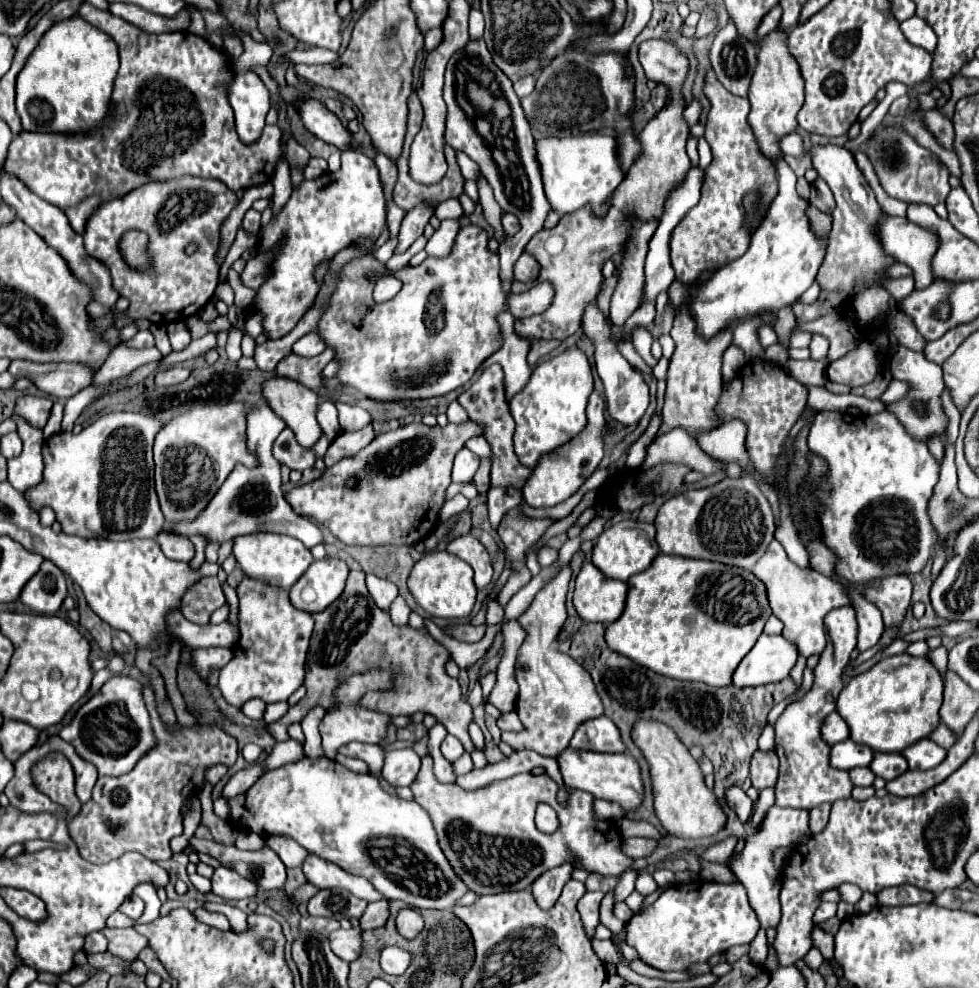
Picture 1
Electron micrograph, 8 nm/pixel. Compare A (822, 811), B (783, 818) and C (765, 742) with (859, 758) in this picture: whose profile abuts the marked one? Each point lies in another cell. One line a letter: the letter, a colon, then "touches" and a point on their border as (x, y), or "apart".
A: apart
B: apart
C: apart

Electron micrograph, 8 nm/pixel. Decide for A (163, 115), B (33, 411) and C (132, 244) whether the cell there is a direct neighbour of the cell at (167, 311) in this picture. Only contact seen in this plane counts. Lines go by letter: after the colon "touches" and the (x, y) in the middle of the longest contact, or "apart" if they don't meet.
A: touches (158, 180)
B: apart
C: touches (147, 250)

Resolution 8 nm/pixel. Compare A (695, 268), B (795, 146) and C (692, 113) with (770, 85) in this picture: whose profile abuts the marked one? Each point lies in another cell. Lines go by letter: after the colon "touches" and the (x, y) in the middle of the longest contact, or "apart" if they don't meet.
A: touches (753, 134)
B: touches (781, 139)
C: apart

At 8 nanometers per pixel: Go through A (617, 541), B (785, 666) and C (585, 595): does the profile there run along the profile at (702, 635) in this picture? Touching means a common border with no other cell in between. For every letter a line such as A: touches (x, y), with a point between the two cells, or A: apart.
A: touches (642, 570)
B: touches (745, 656)
C: touches (624, 606)

